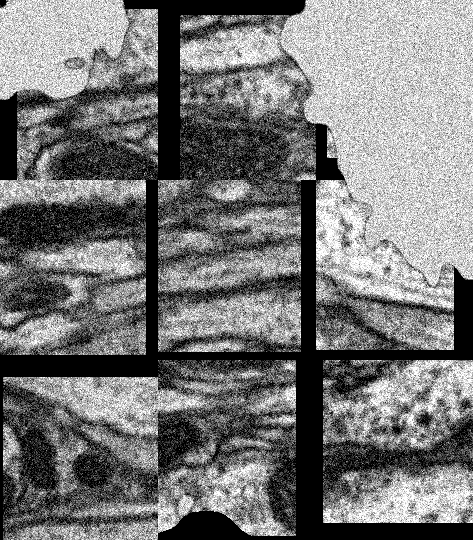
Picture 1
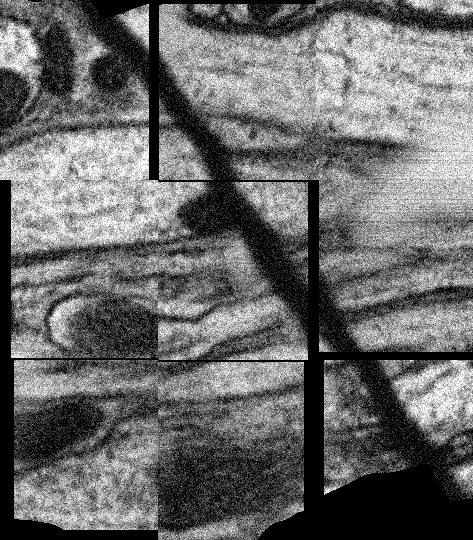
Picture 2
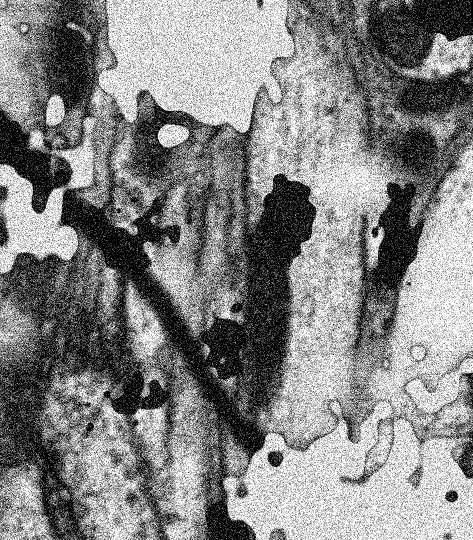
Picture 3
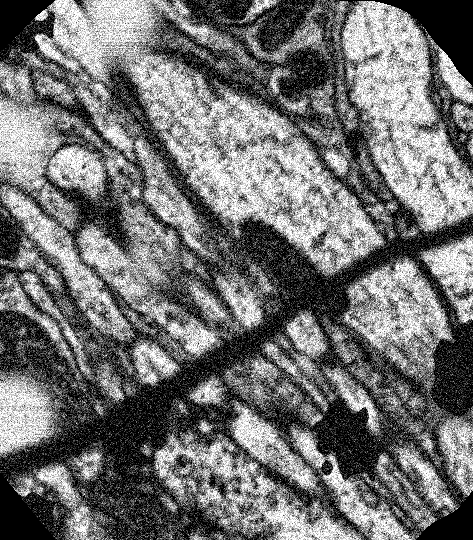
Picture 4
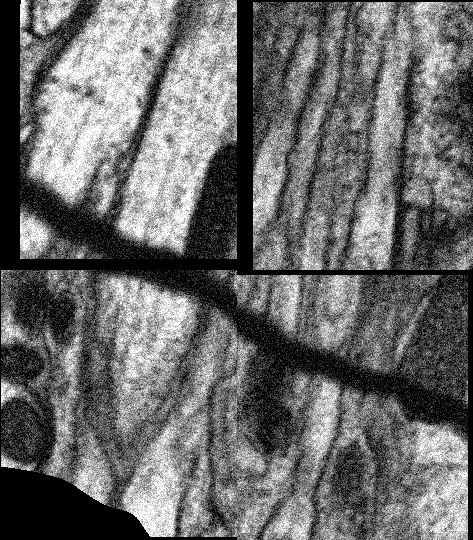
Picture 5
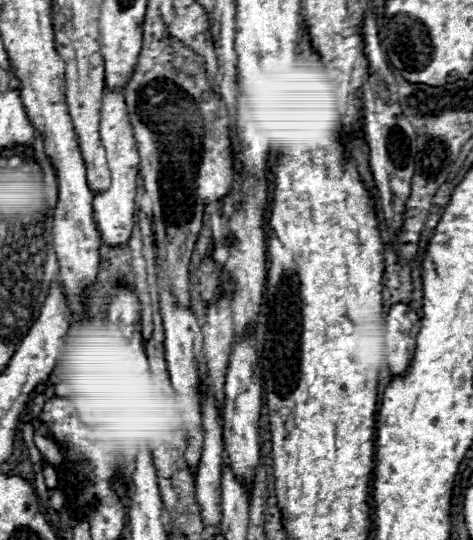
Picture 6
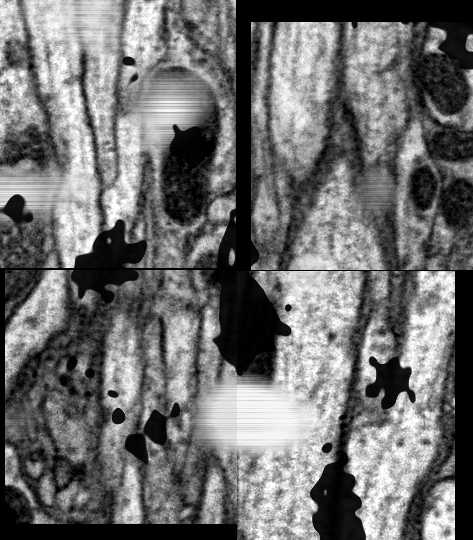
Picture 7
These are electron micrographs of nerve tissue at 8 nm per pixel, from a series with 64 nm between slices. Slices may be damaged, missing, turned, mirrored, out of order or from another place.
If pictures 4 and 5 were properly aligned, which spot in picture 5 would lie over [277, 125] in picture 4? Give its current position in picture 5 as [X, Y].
[98, 303]

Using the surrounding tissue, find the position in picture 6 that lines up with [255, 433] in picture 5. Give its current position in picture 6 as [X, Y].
[178, 94]

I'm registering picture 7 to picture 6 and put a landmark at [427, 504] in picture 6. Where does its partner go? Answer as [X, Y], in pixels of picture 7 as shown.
[385, 522]

